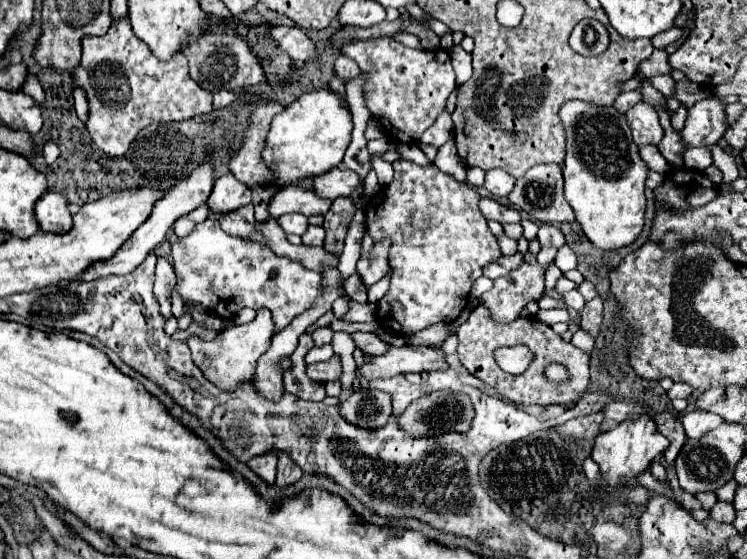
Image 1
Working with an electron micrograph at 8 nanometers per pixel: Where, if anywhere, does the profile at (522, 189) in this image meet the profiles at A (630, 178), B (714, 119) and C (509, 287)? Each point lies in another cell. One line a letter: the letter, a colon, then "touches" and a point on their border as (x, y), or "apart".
A: touches (565, 197)
B: apart
C: apart

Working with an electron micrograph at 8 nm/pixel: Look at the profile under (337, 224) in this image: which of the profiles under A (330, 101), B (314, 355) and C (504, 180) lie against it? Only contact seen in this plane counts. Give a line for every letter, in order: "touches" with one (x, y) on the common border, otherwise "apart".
A: apart
B: apart
C: apart

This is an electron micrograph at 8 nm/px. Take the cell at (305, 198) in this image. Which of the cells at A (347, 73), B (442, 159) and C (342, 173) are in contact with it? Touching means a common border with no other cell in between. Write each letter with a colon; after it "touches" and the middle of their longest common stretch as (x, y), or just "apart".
A: apart
B: apart
C: touches (320, 196)

